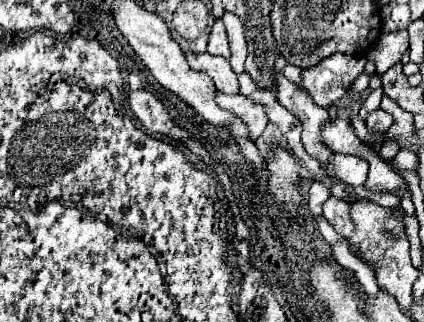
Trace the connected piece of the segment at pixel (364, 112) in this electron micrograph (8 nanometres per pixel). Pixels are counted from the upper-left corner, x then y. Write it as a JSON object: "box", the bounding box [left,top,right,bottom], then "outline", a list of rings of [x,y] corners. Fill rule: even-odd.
{"box":[359,86,384,121],"outline":[[[381,86],[373,90],[366,99],[366,101],[363,103],[359,110],[359,115],[364,119],[364,121],[366,120],[366,117],[368,116],[369,113],[380,107],[380,102],[383,93],[384,93],[383,87]]]}

